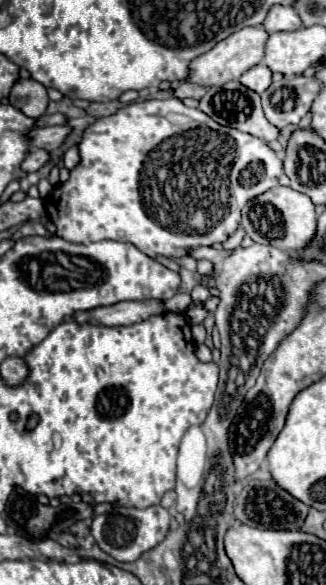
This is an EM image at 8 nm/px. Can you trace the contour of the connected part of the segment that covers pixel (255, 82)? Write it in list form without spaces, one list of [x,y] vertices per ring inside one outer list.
[[[259,63],[259,65],[251,67],[249,71],[245,71],[239,81],[241,81],[245,87],[253,89],[255,93],[263,93],[263,91],[271,85],[271,77],[273,77],[271,69],[269,69],[267,65]]]

